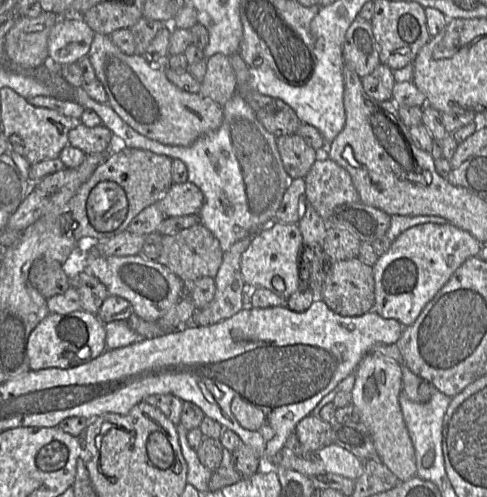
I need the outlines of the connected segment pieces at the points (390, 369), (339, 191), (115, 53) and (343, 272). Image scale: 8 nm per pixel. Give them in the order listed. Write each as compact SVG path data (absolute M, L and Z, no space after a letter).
M366 354L355 370L352 403L359 411L359 421L370 431L378 458L397 476L407 481L417 476L416 456L412 439L399 403L402 391L401 366L382 354Z
M326 154L315 161L303 179L307 201L322 219L327 218L337 205L360 202L348 171Z
M95 33L87 57L106 90L107 103L143 136L166 145L190 146L222 125L222 106L199 93L181 90L168 80L161 67L151 65L142 55L125 54L109 35Z
M358 258L333 261L324 288L317 299L322 299L335 313L342 316L361 316L373 311L375 304L373 266Z

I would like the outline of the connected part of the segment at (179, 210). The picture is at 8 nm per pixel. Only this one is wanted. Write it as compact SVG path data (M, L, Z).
M173 183L157 204L165 217L198 214L204 203L204 195L194 183Z

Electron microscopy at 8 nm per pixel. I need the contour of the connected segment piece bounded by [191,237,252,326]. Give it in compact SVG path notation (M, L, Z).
M252 237L235 242L229 250L223 252L222 263L215 276L216 291L212 301L197 310L191 324L208 326L228 319L241 311L243 295L248 289L241 273L241 257Z

